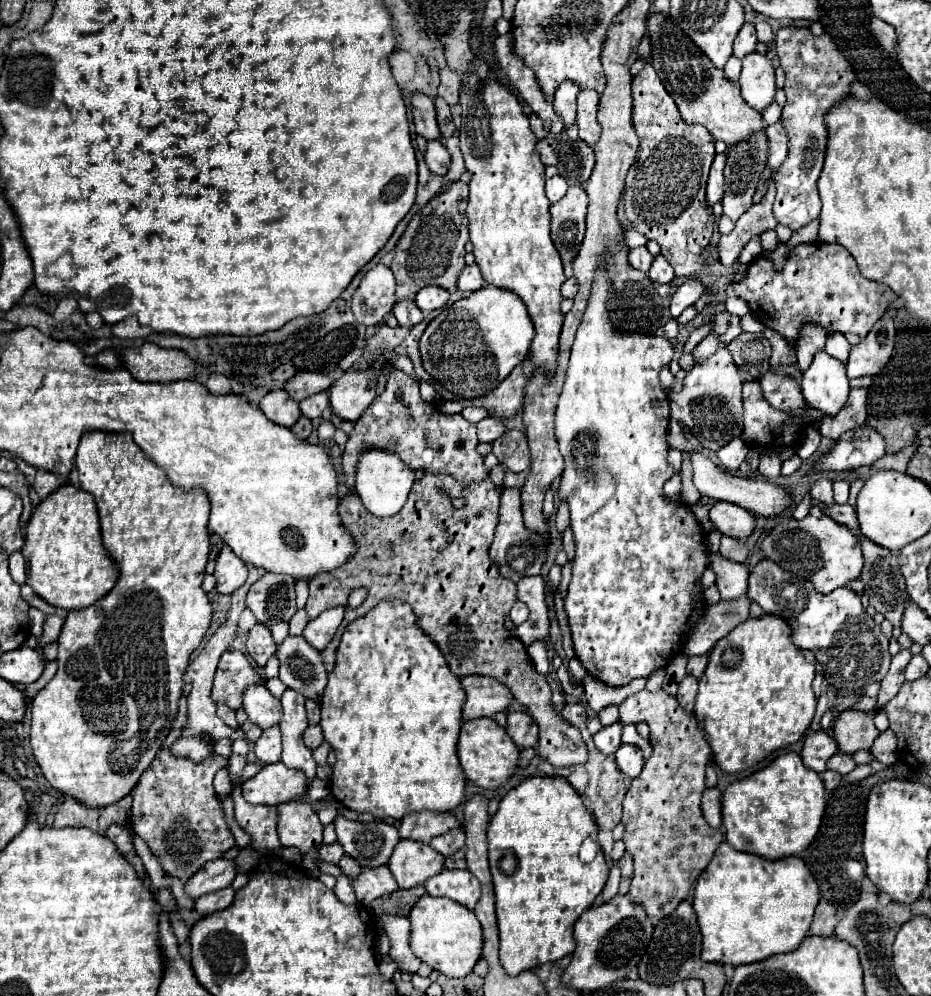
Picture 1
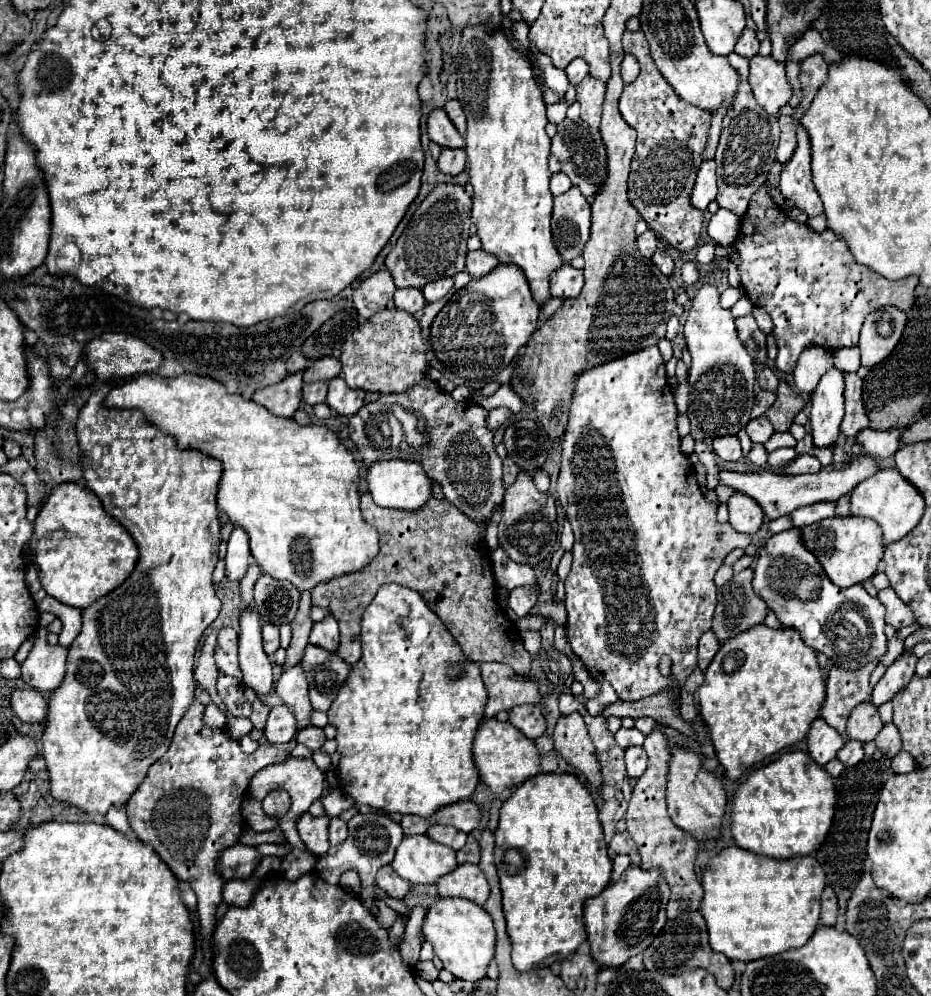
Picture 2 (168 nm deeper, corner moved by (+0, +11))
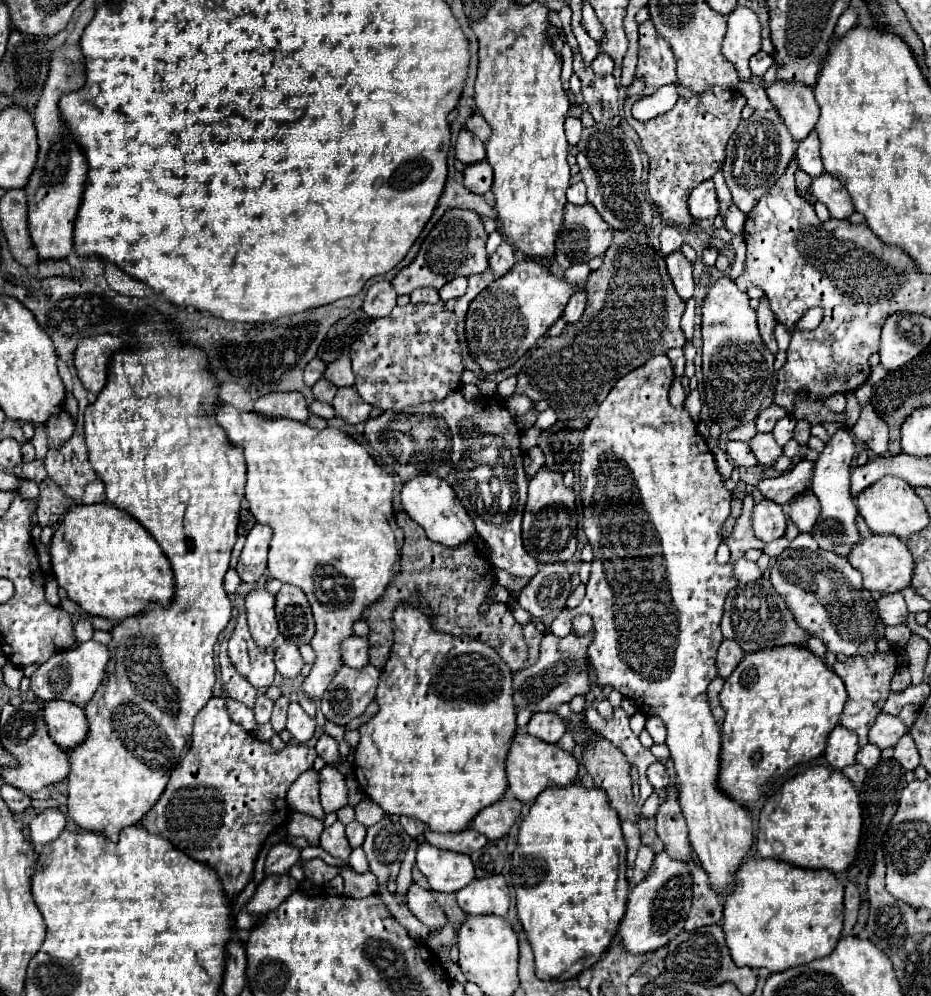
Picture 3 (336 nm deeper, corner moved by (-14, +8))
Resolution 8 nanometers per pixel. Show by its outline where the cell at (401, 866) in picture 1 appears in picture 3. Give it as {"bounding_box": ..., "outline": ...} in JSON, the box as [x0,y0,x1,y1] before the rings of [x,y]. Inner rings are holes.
{"bounding_box":[416,842,474,892],"outline":[[[428,842],[418,844],[416,868],[436,892],[456,892],[474,880],[474,864],[468,854],[440,850]]]}

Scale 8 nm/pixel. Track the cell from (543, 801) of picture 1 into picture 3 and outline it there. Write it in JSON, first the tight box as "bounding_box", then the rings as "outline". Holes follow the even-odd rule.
{"bounding_box":[512,784,628,980],"outline":[[[580,784],[564,788],[554,786],[540,792],[520,824],[512,868],[518,918],[534,952],[536,976],[542,980],[566,980],[594,966],[614,938],[628,898],[626,844],[618,814],[608,806],[606,792],[602,792],[602,788],[584,788]]]}

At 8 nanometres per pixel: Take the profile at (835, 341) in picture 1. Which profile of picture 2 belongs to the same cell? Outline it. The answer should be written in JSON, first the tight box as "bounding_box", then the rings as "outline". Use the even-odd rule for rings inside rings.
{"bounding_box":[834,347,860,371],"outline":[[[858,347],[834,351],[834,367],[840,369],[840,371],[858,371],[858,367],[860,367]]]}

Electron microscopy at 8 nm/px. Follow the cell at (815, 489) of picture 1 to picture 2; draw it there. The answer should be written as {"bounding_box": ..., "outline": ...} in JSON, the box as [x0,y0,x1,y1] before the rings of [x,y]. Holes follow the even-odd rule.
{"bounding_box":[782,455,822,475],"outline":[[[798,455],[792,463],[788,463],[782,473],[786,475],[802,475],[802,473],[818,473],[822,469],[820,461],[814,455]]]}

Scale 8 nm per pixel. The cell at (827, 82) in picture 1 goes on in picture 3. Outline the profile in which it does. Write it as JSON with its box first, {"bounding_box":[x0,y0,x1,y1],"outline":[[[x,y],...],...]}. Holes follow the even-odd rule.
{"bounding_box":[810,172,854,220],"outline":[[[822,172],[820,176],[812,178],[810,192],[818,202],[822,202],[828,208],[832,218],[842,220],[854,212],[854,206],[846,188],[842,188],[842,184],[838,184],[838,180],[834,180],[834,176],[830,176],[828,172]]]}

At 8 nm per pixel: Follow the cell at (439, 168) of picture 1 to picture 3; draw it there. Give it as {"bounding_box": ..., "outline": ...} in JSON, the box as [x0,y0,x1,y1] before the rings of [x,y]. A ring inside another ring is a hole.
{"bounding_box":[462,160,492,194],"outline":[[[486,160],[466,164],[462,184],[474,194],[486,194],[490,190],[490,184],[492,184],[492,168],[490,168],[490,164]]]}

